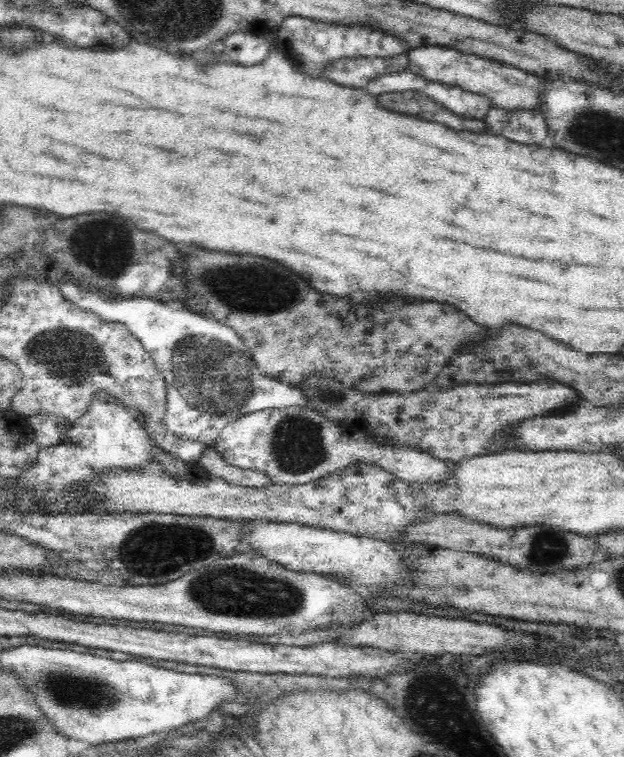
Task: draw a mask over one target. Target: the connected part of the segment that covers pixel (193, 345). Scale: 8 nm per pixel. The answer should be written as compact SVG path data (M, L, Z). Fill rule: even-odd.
M73 281L63 291L65 298L78 308L94 312L102 320L127 326L131 335L146 349L158 371L165 375L164 427L176 436L202 441L206 446L214 445L224 427L251 412L292 406L314 409L314 404L308 401L302 390L259 373L244 339L218 319L186 312L186 308L178 308L174 300L160 302L150 297L118 300L104 291L100 294L88 287L83 292L73 285Z

